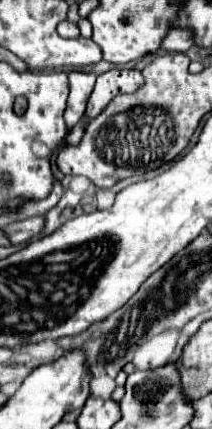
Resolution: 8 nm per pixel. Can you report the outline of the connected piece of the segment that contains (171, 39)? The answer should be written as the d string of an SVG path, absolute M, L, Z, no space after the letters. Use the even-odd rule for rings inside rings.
M171 29L169 35L163 39L163 45L161 45L165 51L179 51L179 53L185 53L193 47L193 37L191 37L191 31L181 31L181 29Z

